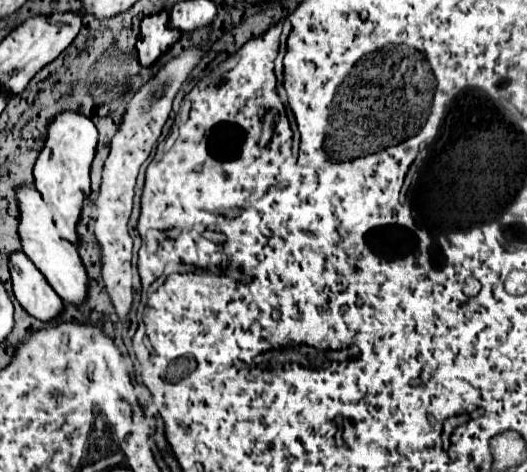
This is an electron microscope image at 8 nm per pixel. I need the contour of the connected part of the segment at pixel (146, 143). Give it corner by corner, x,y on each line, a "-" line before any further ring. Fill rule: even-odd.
187,50
181,56
169,60
155,78
151,78
147,84
143,84
133,100
127,106
127,112
123,116
123,132
117,132
111,140
111,154
103,168
103,182
97,198
97,222
95,222
95,236
101,246
101,262
103,262
103,282
107,286
107,292
113,300
115,312
121,320
129,316
131,304
133,304
133,286
131,286
131,248
133,240
127,230
127,220
131,216
133,206
133,188
135,178
141,168
141,164
147,160
153,144
157,142
163,124
169,118
171,102
185,82
185,78
191,74
195,64
201,60
199,50

